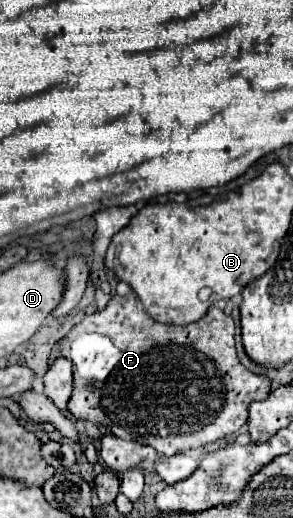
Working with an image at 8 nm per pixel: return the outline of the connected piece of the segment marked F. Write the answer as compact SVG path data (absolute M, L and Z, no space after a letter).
M130 293L126 297L118 297L114 295L104 311L98 311L94 315L84 317L78 325L72 327L72 331L62 339L62 355L70 357L72 365L74 365L74 391L72 397L68 401L68 409L74 417L78 419L86 419L92 421L96 425L102 425L108 429L108 433L120 437L120 439L128 439L128 441L138 441L142 445L150 445L154 447L158 453L162 455L176 455L188 449L196 449L196 447L206 447L210 443L216 443L222 437L228 437L232 433L236 433L248 419L248 405L252 401L262 401L268 397L270 393L270 379L266 375L256 375L252 371L248 371L238 355L236 355L236 347L234 347L234 321L230 315L226 315L224 311L220 311L218 307L210 307L208 313L190 325L178 327L178 325L164 325L154 321L146 311L140 311L138 303L136 303L136 295Z

